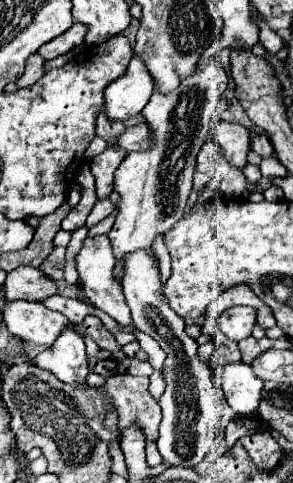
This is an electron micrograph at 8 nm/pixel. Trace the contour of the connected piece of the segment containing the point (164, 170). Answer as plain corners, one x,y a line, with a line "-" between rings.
218,59
200,61
196,73
192,77
184,79
176,91
172,91
170,95
162,95
162,93
154,91
148,105
142,109
142,115
146,117
148,125
152,127
152,137
154,137
156,145
148,151
142,151
142,153
128,153
126,159
116,169
114,189
120,193
120,209
118,209
112,231
108,233
110,243
114,247
114,255
116,255
116,267
114,267
116,279
122,277
122,257
126,253
136,251
136,249
152,249
150,247
152,239
158,233
166,233
186,213
186,199
192,191
196,155
204,143
206,133
210,131
208,123
216,113
222,93
226,91
226,83
228,83
228,77
226,77
222,65
218,63

